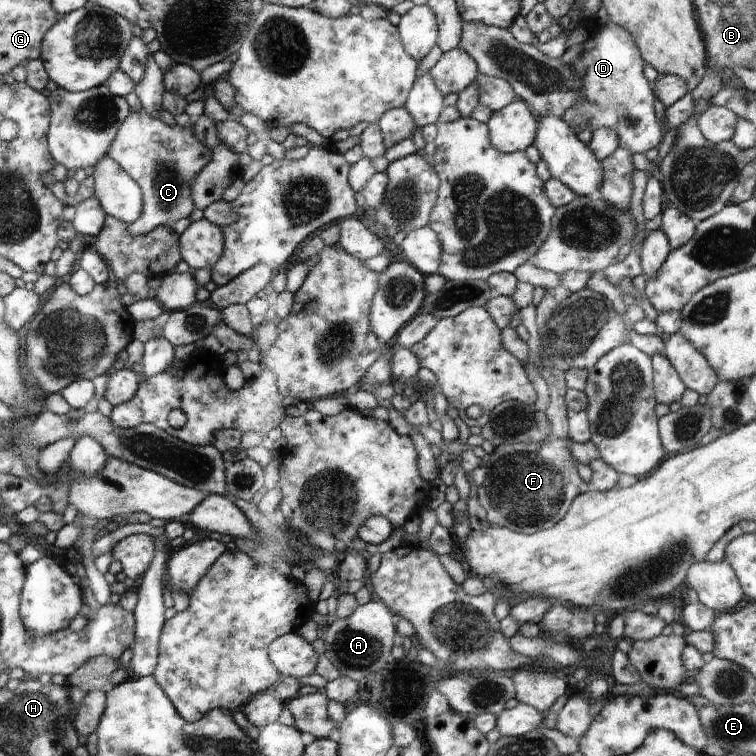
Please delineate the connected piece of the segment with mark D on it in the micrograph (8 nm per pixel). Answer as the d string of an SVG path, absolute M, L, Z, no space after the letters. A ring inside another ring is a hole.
M607 19L600 25L600 30L583 42L581 53L571 64L582 80L582 100L578 106L567 109L562 118L576 133L610 128L619 136L619 146L624 146L626 152L645 153L662 141L662 126L654 112L653 90L644 76L646 61L628 30Z

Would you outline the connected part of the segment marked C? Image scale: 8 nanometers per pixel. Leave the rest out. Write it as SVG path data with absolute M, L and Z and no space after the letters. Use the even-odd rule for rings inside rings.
M144 110L127 116L106 155L142 186L143 212L135 223L128 225L132 236L147 234L161 225L172 227L178 220L188 218L195 208L190 184L212 160L212 150L196 137L193 126L172 126Z

